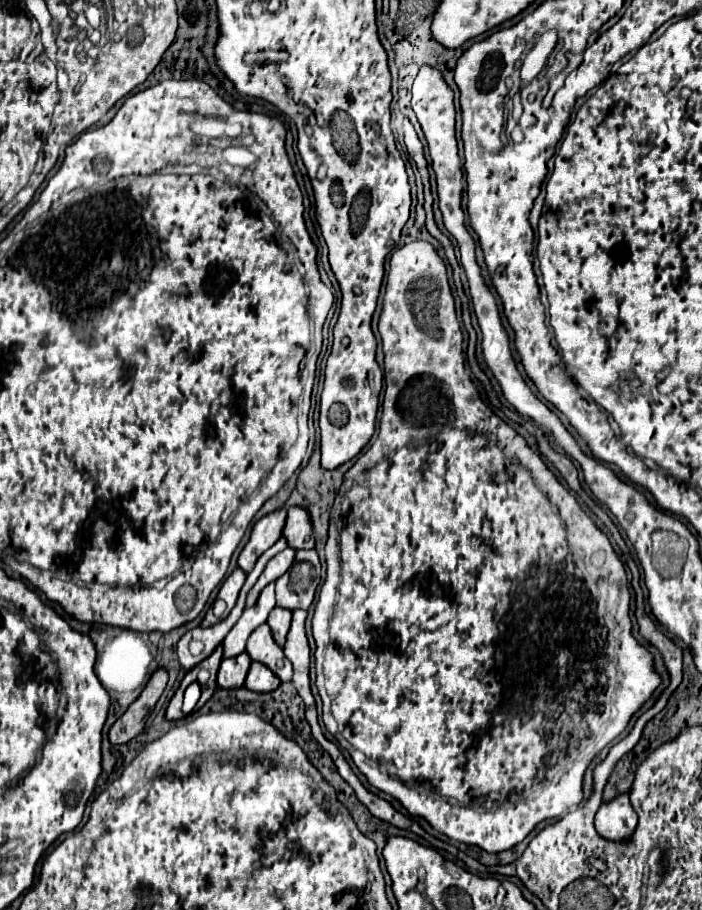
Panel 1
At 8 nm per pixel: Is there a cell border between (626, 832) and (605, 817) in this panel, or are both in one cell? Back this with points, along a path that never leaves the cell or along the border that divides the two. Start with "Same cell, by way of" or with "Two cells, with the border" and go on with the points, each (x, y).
Same cell, by way of (615, 824)

